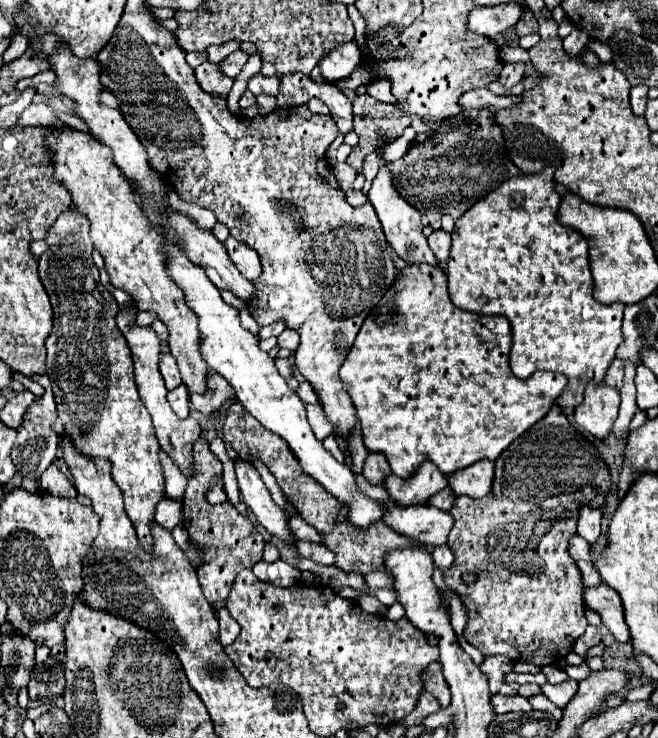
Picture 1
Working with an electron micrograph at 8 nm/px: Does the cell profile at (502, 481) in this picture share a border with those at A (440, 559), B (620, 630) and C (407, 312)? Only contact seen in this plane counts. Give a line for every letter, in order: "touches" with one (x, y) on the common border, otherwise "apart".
A: touches (452, 555)
B: touches (583, 597)
C: touches (526, 430)

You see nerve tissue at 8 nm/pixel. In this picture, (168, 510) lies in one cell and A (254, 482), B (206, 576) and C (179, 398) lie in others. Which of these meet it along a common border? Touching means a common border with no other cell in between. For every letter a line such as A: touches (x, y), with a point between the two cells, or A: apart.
A: apart
B: touches (182, 511)
C: apart

